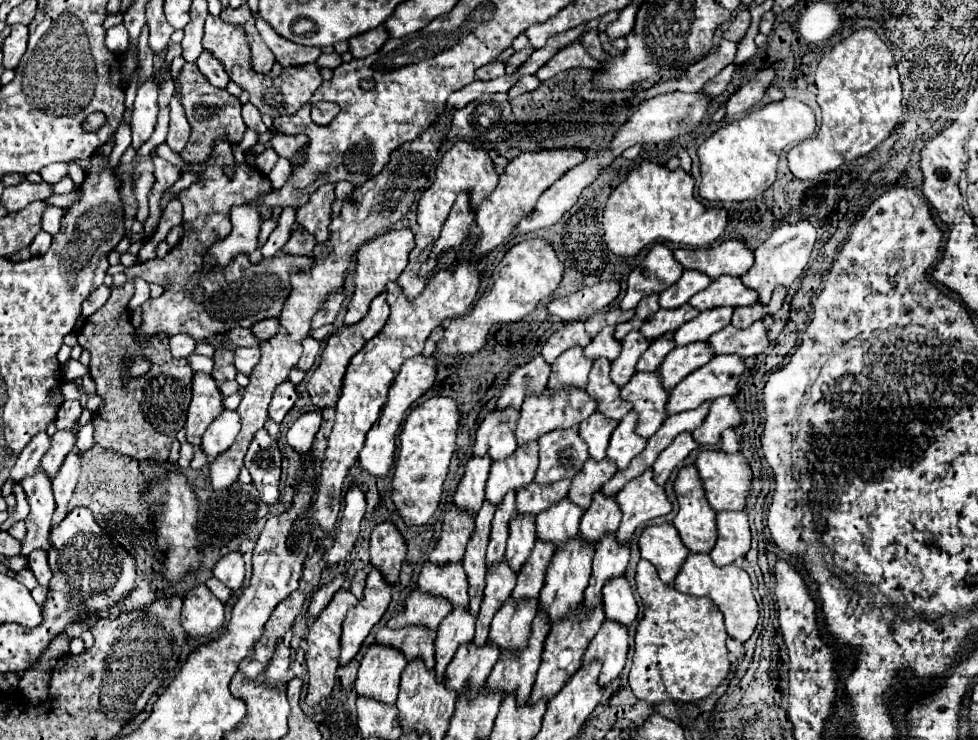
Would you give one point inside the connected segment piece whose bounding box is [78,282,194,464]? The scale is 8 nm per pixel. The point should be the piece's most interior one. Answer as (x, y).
(141, 419)

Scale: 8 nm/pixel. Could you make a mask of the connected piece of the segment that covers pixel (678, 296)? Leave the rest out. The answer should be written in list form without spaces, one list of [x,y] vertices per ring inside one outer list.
[[[684,270],[682,278],[670,286],[668,290],[664,290],[660,294],[660,306],[662,308],[678,308],[682,304],[686,304],[696,292],[704,290],[710,286],[710,278],[704,276],[704,272],[698,270]]]

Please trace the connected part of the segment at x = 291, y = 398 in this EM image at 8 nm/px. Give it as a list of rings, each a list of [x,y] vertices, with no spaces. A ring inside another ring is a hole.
[[[288,380],[282,382],[282,384],[274,390],[274,394],[272,394],[272,402],[270,402],[270,408],[268,408],[270,420],[274,420],[274,422],[280,424],[282,418],[288,414],[288,410],[294,406],[296,398],[298,398],[296,388],[294,388]]]

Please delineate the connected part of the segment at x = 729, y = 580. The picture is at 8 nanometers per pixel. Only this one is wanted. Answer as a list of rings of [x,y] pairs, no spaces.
[[[690,554],[686,558],[680,574],[676,576],[674,586],[684,594],[708,596],[710,600],[714,600],[714,604],[724,614],[724,622],[726,622],[726,630],[728,630],[730,638],[746,642],[752,636],[756,622],[758,622],[758,604],[752,594],[750,576],[742,568],[738,568],[734,564],[720,568],[710,560],[708,554]]]

